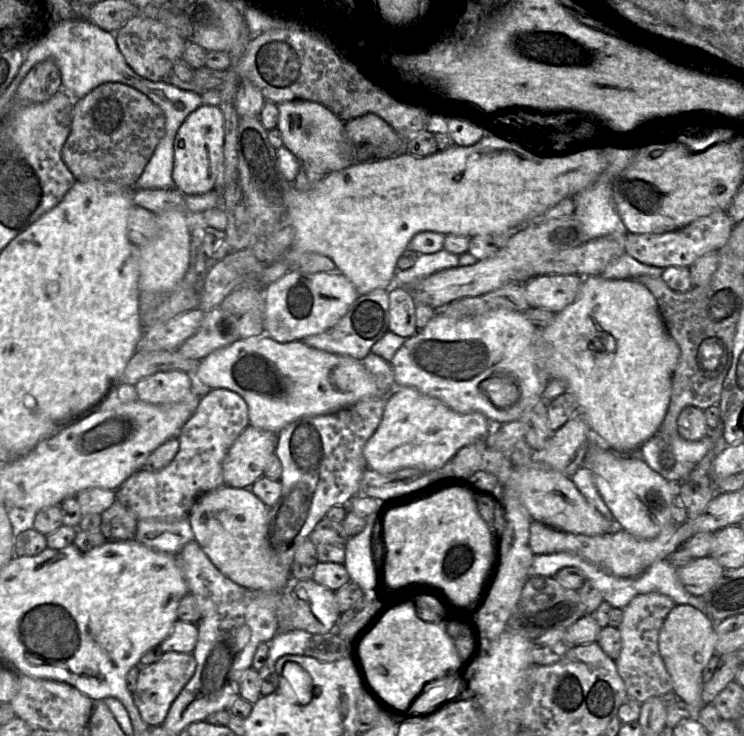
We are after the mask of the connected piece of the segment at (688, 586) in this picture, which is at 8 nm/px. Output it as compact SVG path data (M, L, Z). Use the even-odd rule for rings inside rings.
M711 556L694 558L687 564L678 568L677 574L684 588L693 595L703 595L717 584L724 573L722 567L715 558Z

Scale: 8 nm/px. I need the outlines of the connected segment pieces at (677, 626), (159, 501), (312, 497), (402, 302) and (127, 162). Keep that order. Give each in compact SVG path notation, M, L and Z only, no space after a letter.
M676 605L665 618L659 633L659 652L671 677L673 690L689 706L690 717L696 718L704 706L702 700L702 670L716 654L714 621L697 608Z
M224 388L212 389L180 430L179 450L165 468L150 472L140 469L115 490L116 499L141 519L180 519L189 514L196 500L225 484L222 462L237 437L249 425L245 400Z
M373 397L329 414L304 416L277 433L275 453L282 465L279 479L282 491L279 500L269 508L268 540L280 563L288 571L291 571L297 548L325 518L327 511L335 505L346 505L358 493L367 469L363 450L382 420L386 401L383 397Z
M396 287L389 293L389 330L404 338L417 333L416 303L407 288Z
M106 82L74 101L71 130L62 147L62 159L76 180L102 180L134 188L165 129L163 111L145 94L123 83Z

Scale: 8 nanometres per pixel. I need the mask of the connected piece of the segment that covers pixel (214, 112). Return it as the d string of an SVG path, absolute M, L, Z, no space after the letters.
M202 104L191 112L174 139L173 182L183 195L201 195L218 184L224 163L225 119L219 106Z

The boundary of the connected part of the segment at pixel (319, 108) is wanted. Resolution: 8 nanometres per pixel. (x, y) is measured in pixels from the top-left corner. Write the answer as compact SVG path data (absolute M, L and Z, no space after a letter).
M308 100L286 101L277 106L276 127L282 134L283 146L301 163L313 163L325 170L326 175L359 163L356 162L356 151L346 135L344 123L325 106Z

